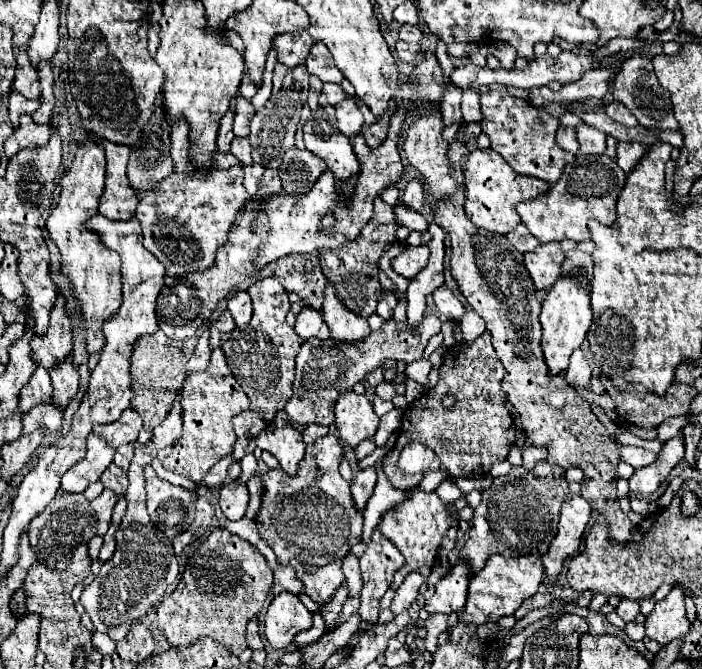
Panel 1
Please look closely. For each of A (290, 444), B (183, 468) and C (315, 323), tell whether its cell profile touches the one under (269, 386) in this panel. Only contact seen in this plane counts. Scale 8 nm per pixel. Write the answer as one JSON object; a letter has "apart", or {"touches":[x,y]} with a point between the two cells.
{"A":{"touches":[260,429]},"B":{"touches":[240,386]},"C":{"touches":[298,334]}}

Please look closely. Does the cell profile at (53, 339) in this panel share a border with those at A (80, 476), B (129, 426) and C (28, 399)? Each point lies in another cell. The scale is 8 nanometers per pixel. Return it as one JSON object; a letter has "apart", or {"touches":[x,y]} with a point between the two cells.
{"A":"apart","B":"apart","C":{"touches":[44,368]}}

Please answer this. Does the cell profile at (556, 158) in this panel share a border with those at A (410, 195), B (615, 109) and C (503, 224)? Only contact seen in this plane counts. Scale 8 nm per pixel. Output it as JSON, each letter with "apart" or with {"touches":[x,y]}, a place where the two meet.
{"A":"apart","B":"apart","C":{"touches":[515,170]}}

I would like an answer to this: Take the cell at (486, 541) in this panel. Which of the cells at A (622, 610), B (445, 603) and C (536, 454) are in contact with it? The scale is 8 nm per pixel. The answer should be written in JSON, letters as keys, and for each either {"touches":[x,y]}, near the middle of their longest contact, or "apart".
{"A":"apart","B":{"touches":[468,562]},"C":{"touches":[534,465]}}

